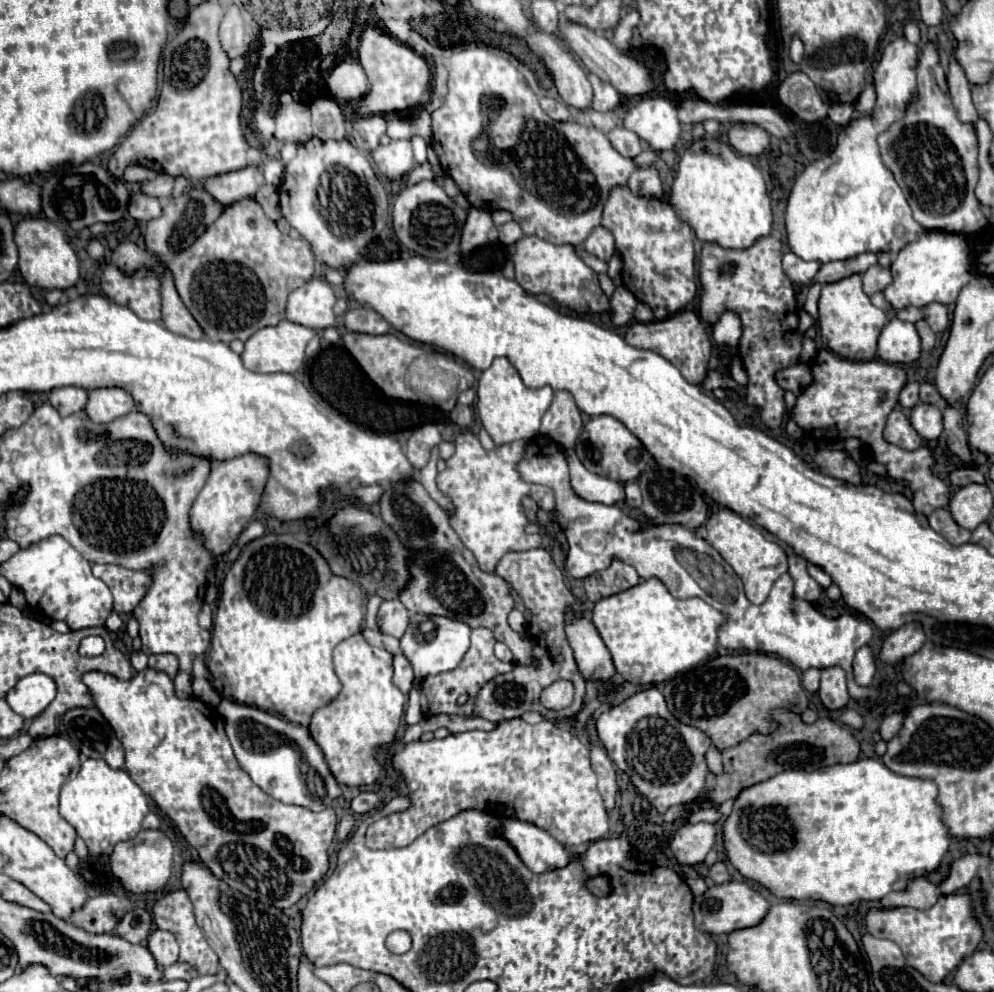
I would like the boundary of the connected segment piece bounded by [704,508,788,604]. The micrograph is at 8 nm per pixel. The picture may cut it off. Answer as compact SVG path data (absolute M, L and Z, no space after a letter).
M728 508L718 510L716 514L712 514L708 518L708 522L704 524L704 540L708 544L712 544L720 552L720 556L734 568L734 572L738 574L738 578L744 584L746 598L752 604L762 604L768 598L772 584L788 570L784 550L776 542L766 540L760 530L756 530L740 514L728 510Z

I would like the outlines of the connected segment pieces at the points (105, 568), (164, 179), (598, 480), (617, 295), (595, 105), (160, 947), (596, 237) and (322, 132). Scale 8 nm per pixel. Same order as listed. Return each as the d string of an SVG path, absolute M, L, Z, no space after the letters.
M92 564L92 574L108 584L114 596L114 610L118 614L130 614L150 584L150 576L146 572L128 570L116 564Z
M158 174L156 180L142 184L142 192L156 198L168 198L172 194L172 188L174 188L174 178L170 174Z
M566 450L566 458L570 464L570 486L574 494L578 494L588 502L600 502L608 506L624 500L622 484L588 472L584 464L578 460L574 450Z
M616 286L614 296L610 298L610 318L614 326L626 326L632 322L634 316L634 308L636 308L638 300L634 298L634 294L630 290L626 290L624 286Z
M588 74L588 80L592 84L594 90L594 100L592 100L592 110L596 112L610 112L618 106L620 102L620 94L616 92L616 88L608 82L592 82L592 74Z
M156 930L148 938L148 950L156 958L156 966L160 966L160 970L166 970L178 960L178 942L172 932Z
M598 226L598 228L594 228L594 230L590 232L590 236L586 238L584 248L586 248L588 254L594 254L594 256L598 256L600 260L608 262L608 260L614 256L614 238L612 238L612 234L610 234L606 228Z
M316 100L314 102L314 128L318 136L324 140L344 140L346 138L346 118L342 116L342 108L332 100Z

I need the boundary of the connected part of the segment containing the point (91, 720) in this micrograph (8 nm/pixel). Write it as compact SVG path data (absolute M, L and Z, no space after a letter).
M72 708L64 714L62 724L72 746L76 746L84 756L104 760L114 770L124 768L122 742L96 708Z

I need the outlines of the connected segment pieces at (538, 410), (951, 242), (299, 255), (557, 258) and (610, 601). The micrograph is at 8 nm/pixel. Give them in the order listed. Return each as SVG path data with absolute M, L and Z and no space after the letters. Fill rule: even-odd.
M496 358L488 370L482 372L478 380L478 404L476 412L488 430L488 434L494 438L498 446L522 440L522 438L534 438L538 436L540 420L544 412L548 410L552 402L552 388L542 386L538 390L526 388L516 368L508 362L508 358Z
M938 230L924 232L916 242L910 242L904 250L900 250L898 256L892 260L892 284L884 290L884 296L896 312L906 306L924 308L930 302L952 304L956 302L962 286L972 280L974 263L975 244L968 236Z
M244 198L232 206L226 206L224 214L220 214L220 218L208 226L208 230L196 238L188 250L176 254L176 260L168 262L168 272L172 274L182 302L202 326L206 338L228 344L232 340L246 342L256 330L278 324L284 318L288 294L304 286L304 282L314 276L314 264L314 254L304 238L292 240L288 234L282 234L276 222L264 214L256 200Z
M524 236L516 242L512 260L516 266L516 282L530 294L548 294L560 306L574 308L576 312L600 314L608 310L608 298L600 290L598 274L576 256L574 246L556 246L536 236Z
M656 578L642 580L630 590L608 596L596 602L592 610L592 622L612 654L616 672L622 680L634 684L664 684L678 672L708 660L716 650L716 630L724 618L726 616L722 612L714 610L702 598L674 598ZM632 664L640 664L644 668L640 678L630 676L628 670Z

